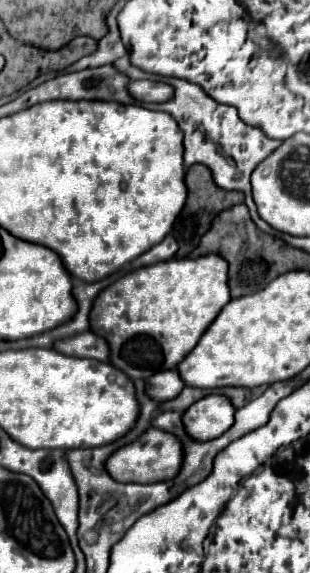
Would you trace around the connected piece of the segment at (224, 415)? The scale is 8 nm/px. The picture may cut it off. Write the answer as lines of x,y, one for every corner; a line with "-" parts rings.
219,394
205,396
185,410
183,414
185,432
193,440
201,440
201,442
213,440
231,428
233,414
235,408
231,406
229,398

